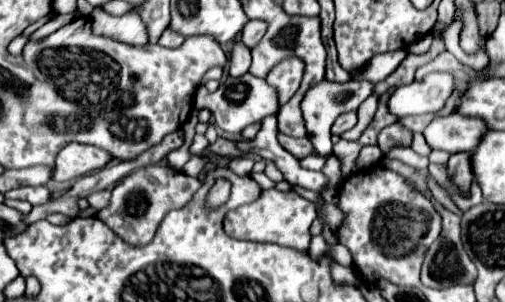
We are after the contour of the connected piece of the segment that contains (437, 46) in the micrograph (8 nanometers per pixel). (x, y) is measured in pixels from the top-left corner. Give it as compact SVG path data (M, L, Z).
M434 39L434 43L432 43L432 47L430 47L428 53L422 53L422 55L410 53L385 81L382 81L382 83L378 82L374 85L374 95L382 95L388 87L398 87L412 83L416 69L418 69L420 65L432 61L432 59L434 59L438 53L442 53L442 51L444 51L444 43L438 41L438 39Z

